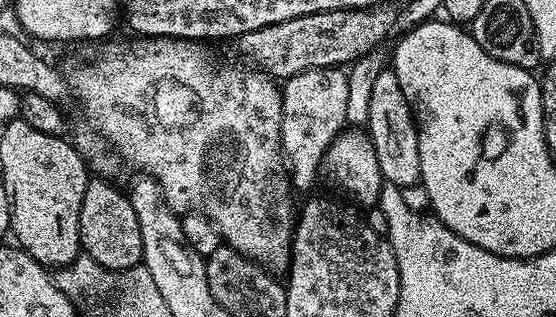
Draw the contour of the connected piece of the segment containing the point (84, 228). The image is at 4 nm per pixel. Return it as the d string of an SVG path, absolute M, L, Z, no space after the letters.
M103 176L88 181L85 196L81 199L79 244L82 253L93 256L95 263L104 270L122 272L142 263L141 224L137 224L137 212L133 212L133 204L126 193L111 182L114 181Z

